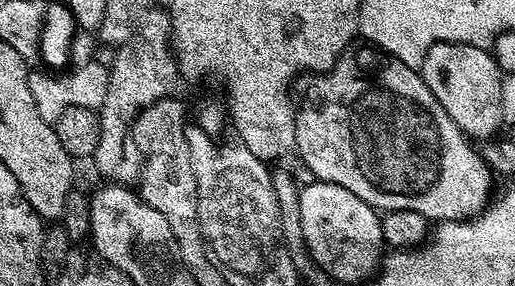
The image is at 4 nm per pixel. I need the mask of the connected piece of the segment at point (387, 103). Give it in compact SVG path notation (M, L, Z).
M354 46L352 49L344 51L330 71L302 73L291 84L291 102L293 112L297 114L295 117L295 155L305 162L306 169L313 174L310 176L322 183L343 185L343 189L351 189L351 193L355 193L355 197L359 197L366 205L381 213L414 211L423 213L423 217L427 221L472 219L473 216L481 214L491 202L489 190L493 187L495 175L481 159L478 148L457 128L455 121L451 121L451 117L447 117L447 109L443 109L443 105L439 105L435 93L431 93L431 89L427 89L420 70L403 65L403 61L399 61L388 51L382 51L380 47L360 46Z

